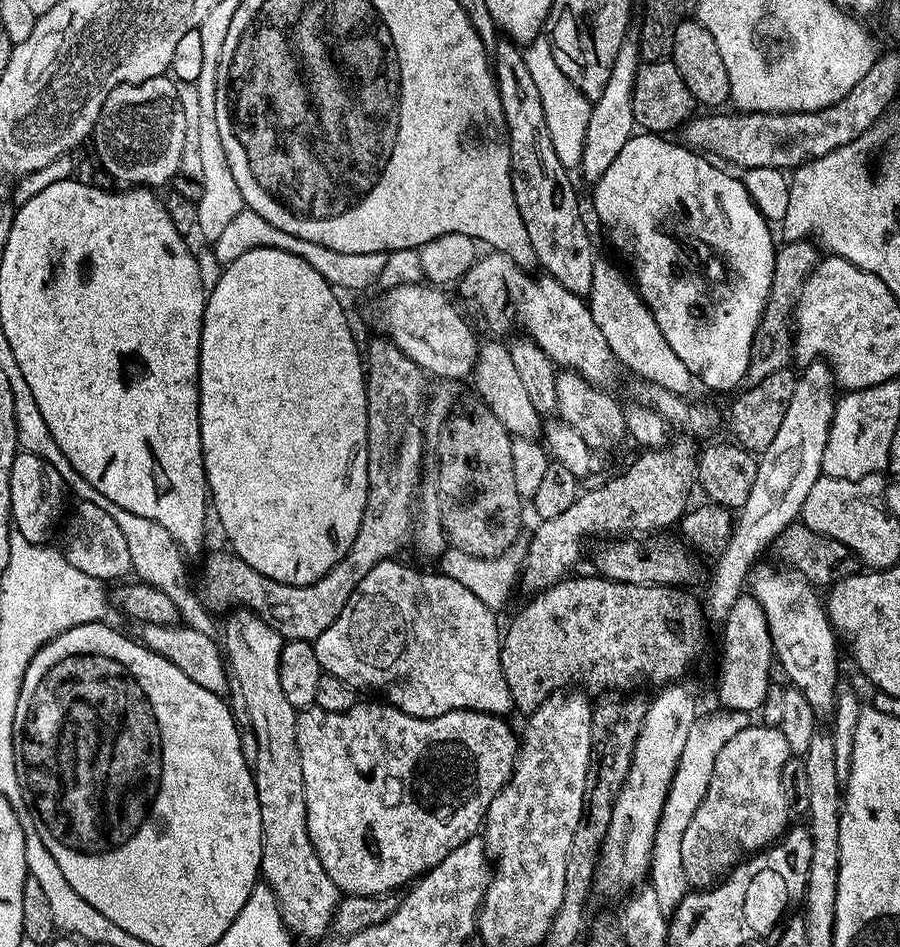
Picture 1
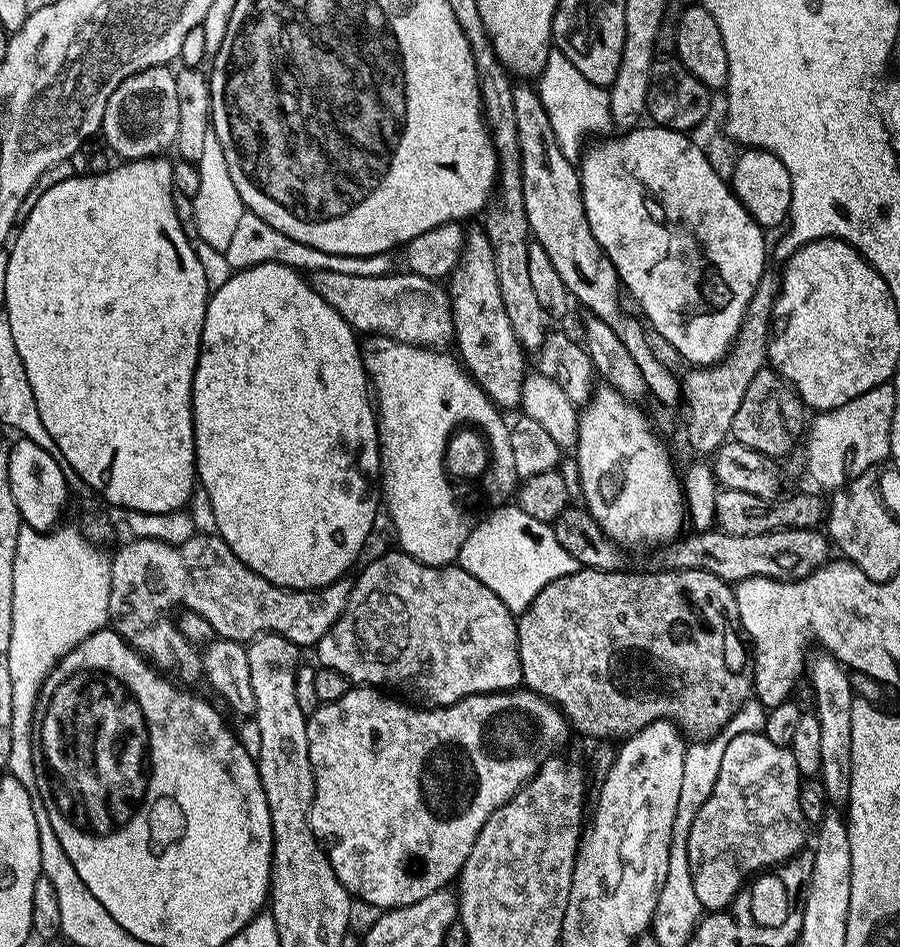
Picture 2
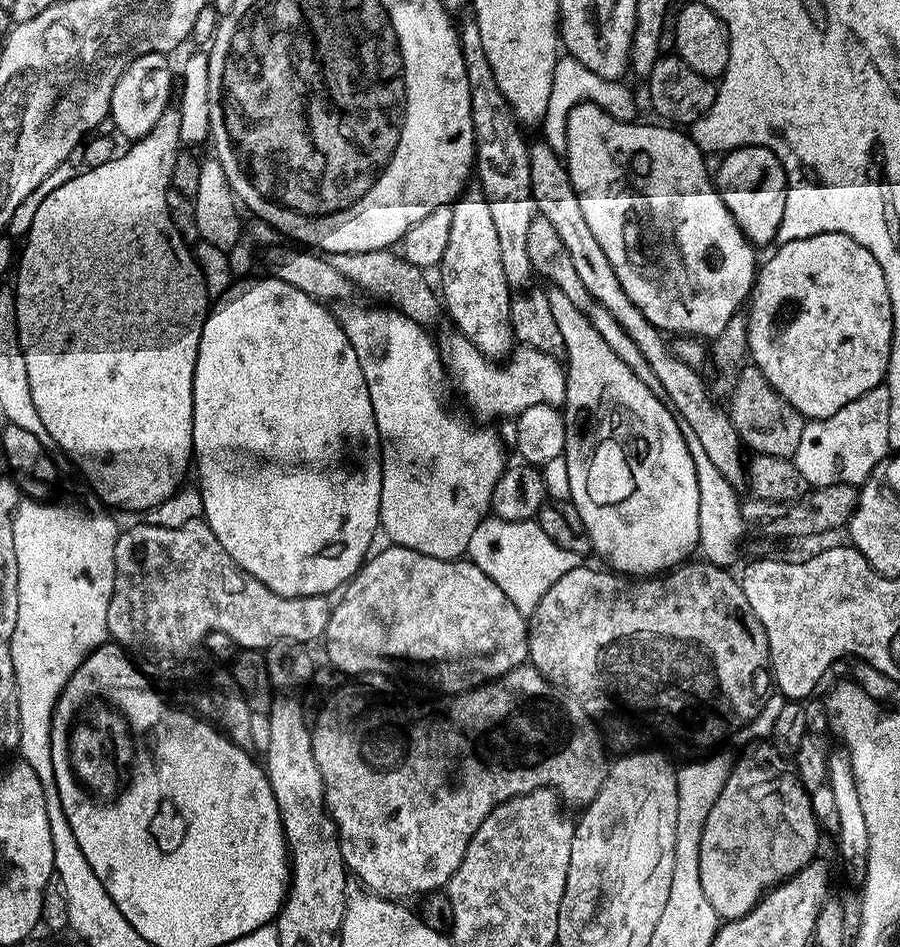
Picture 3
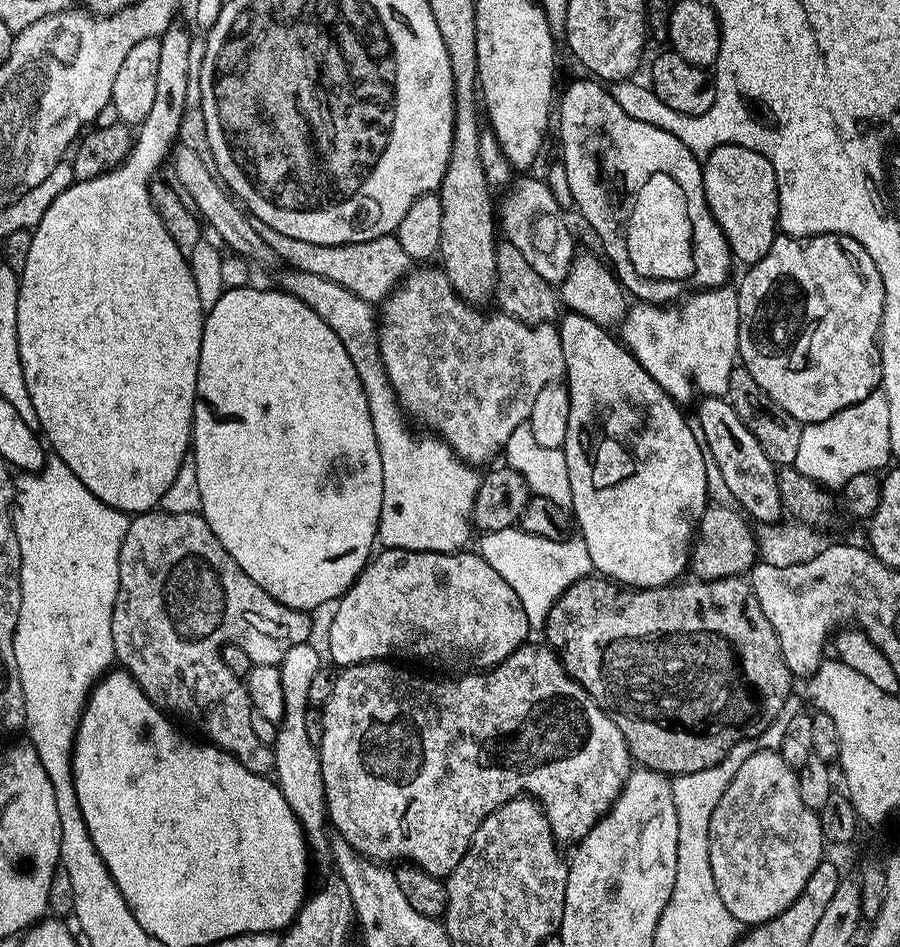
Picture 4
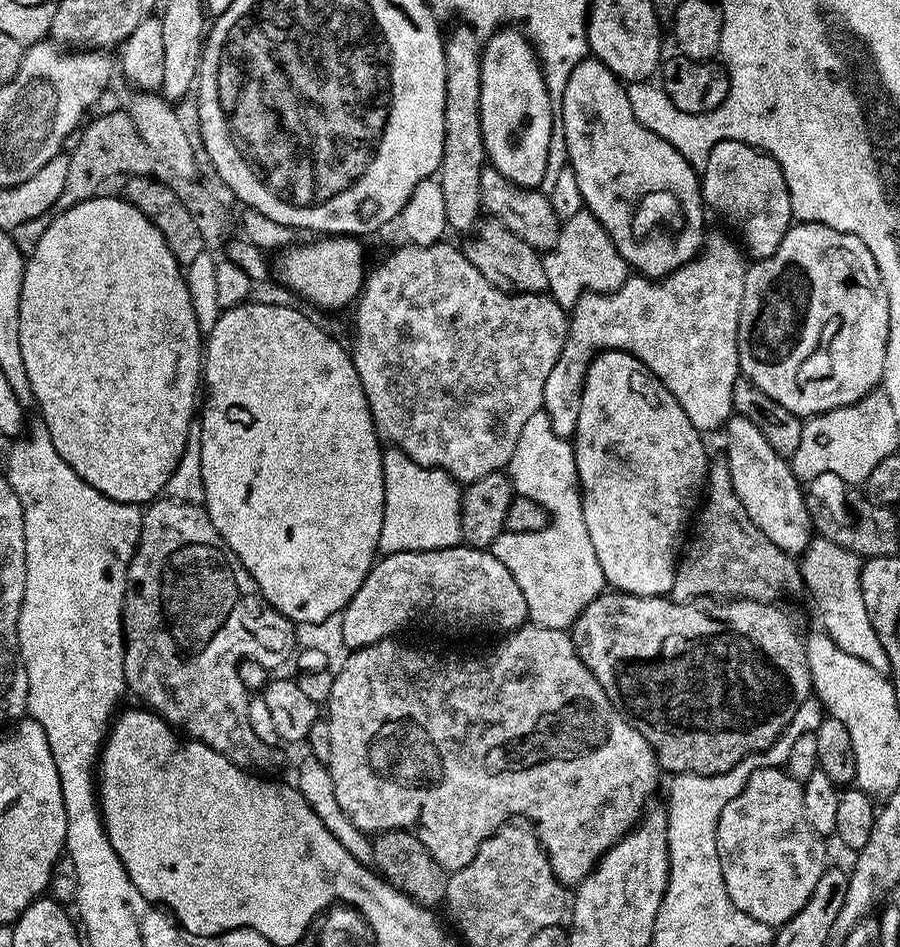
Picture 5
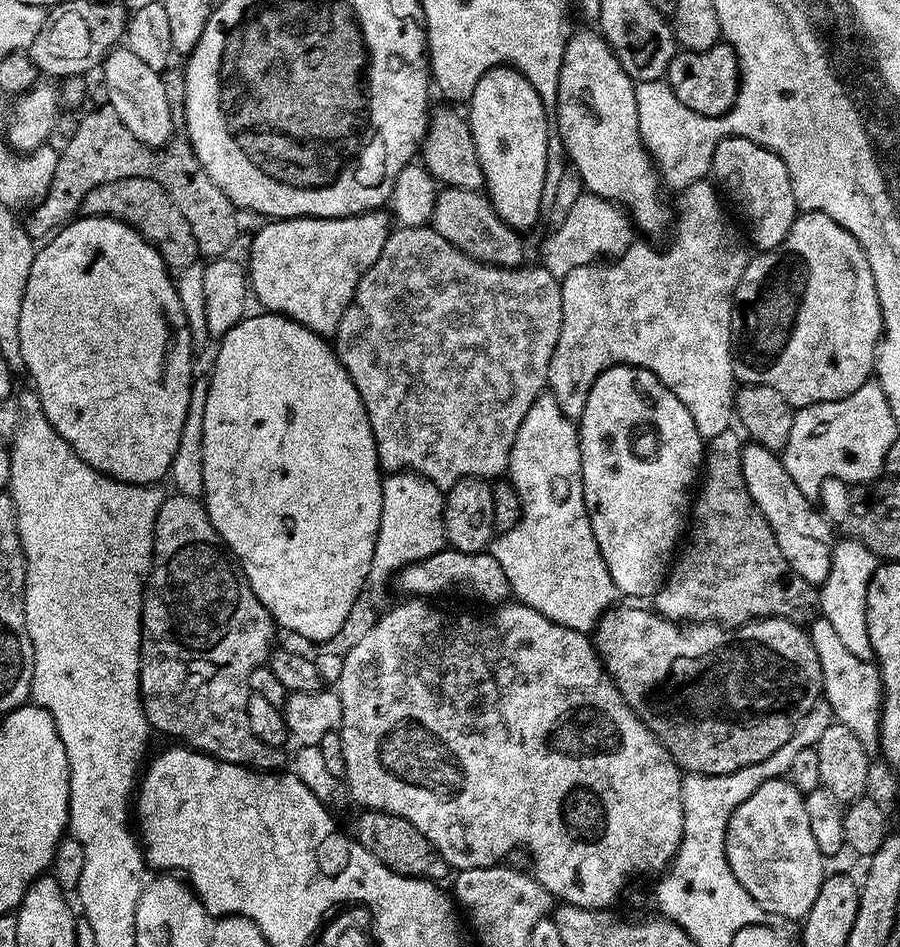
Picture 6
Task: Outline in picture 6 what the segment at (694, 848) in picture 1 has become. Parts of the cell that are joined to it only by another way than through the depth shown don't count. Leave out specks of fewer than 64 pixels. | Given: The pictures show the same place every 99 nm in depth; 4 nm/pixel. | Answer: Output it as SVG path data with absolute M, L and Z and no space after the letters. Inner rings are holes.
M787 778L767 780L730 814L730 822L726 826L724 835L724 853L730 862L730 870L734 878L770 914L778 914L789 922L803 921L810 906L814 906L814 898L818 898L818 890L822 886L825 874L823 872L824 855L819 852L814 842L814 835L810 831L809 819L806 816L805 795L795 789Z

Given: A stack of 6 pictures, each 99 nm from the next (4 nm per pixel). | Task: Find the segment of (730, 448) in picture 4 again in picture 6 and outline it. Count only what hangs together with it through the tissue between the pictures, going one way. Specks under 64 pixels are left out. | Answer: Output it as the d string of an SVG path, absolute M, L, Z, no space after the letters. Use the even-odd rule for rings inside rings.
M748 442L740 454L740 461L747 492L758 506L759 512L766 518L766 522L769 522L770 528L774 530L775 541L778 542L778 548L786 562L790 563L791 569L808 584L824 584L829 576L832 548L836 541L828 518L798 489L777 453Z

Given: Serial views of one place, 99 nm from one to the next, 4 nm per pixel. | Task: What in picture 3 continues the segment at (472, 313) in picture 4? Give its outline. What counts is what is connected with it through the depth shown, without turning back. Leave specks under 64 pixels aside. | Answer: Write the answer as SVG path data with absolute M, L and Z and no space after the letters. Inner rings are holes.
M449 330L444 341L439 341L440 361L444 363L444 371L449 381L456 383L458 391L464 395L466 403L480 422L492 422L499 416L515 418L525 412L528 399L541 402L562 402L566 398L564 373L565 365L550 354L542 354L531 350L516 350L503 362L489 360L460 332Z

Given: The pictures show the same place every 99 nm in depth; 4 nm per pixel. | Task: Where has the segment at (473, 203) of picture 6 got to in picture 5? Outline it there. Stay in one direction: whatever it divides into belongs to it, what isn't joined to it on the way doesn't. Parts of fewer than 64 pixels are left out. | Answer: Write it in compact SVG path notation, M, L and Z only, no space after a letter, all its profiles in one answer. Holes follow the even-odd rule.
M493 218L481 219L465 240L468 241L462 244L464 256L471 264L478 266L478 274L482 274L486 282L498 286L503 292L548 292L543 255L518 238L514 231L508 230L502 222Z

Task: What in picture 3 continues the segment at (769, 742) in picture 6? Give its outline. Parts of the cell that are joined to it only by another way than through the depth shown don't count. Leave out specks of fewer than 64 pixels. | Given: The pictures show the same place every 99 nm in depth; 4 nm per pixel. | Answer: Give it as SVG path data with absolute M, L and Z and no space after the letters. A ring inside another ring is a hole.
M684 562L667 574L650 575L647 578L633 578L612 570L603 572L600 568L565 567L552 580L549 590L539 593L540 601L527 617L528 660L532 667L538 669L550 683L567 693L577 704L587 706L591 715L602 725L603 731L607 735L609 732L618 743L625 744L625 749L635 749L639 745L636 743L647 736L669 736L680 748L715 749L720 746L715 744L722 743L727 736L729 739L740 728L745 728L763 710L768 696L774 692L766 630L762 630L762 622L758 622L754 610L750 610L750 602L746 602L746 594L739 579L735 575L731 576L732 572L727 568L707 562L692 563Z

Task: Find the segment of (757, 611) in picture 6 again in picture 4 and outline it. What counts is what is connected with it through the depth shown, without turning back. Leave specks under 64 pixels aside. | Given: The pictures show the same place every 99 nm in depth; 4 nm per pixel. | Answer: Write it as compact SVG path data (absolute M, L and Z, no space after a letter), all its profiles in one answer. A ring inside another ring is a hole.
M709 503L696 529L690 553L690 572L697 580L721 580L751 573L758 560L757 543L749 521L735 507Z

